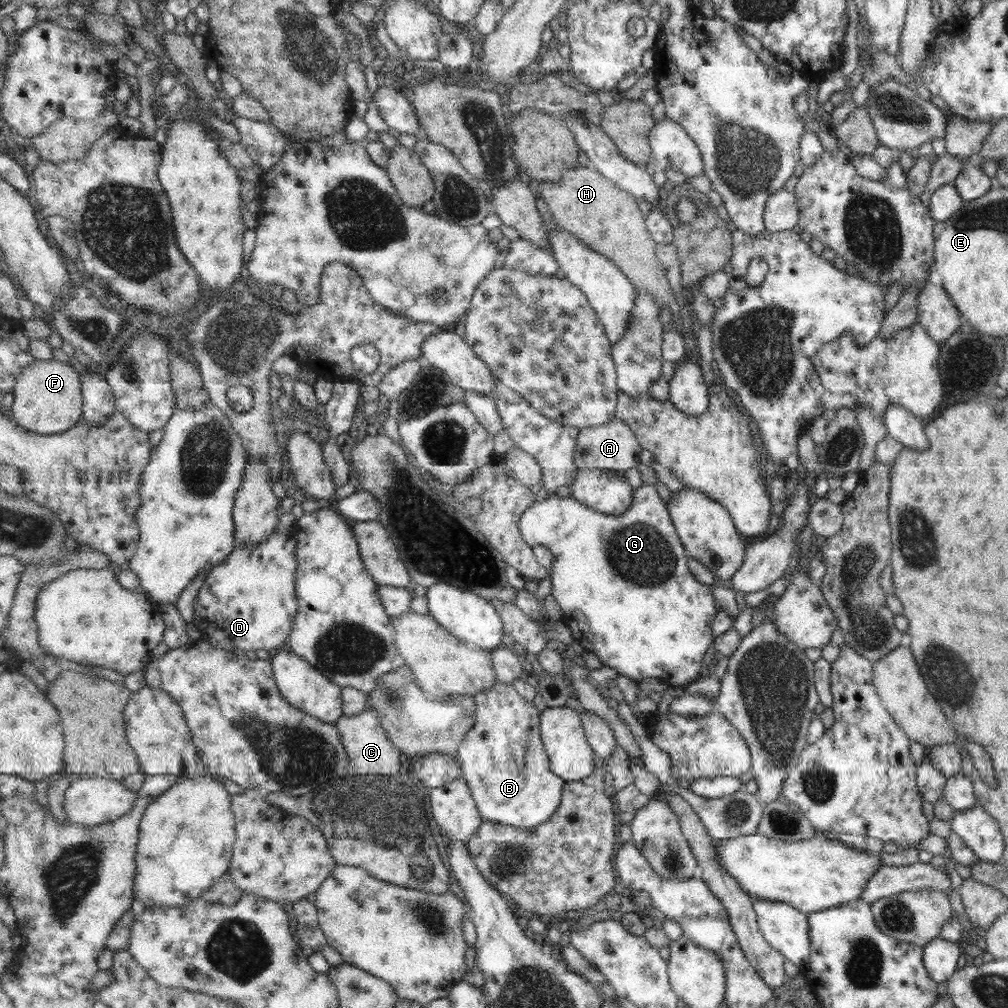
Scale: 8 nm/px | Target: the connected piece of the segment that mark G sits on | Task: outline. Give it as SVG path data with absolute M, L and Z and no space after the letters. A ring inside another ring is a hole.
M641 485L634 489L634 504L627 509L625 514L609 515L601 513L586 504L579 502L578 499L570 497L559 497L550 495L548 499L536 501L532 504L525 513L522 514L520 521L520 529L522 530L523 538L526 539L532 547L541 545L547 547L553 553L553 566L550 578L552 580L553 592L552 595L558 600L564 617L562 621L571 630L572 637L580 644L583 650L594 653L599 660L607 667L617 671L618 675L627 677L628 679L638 682L645 678L653 678L662 681L669 687L686 688L692 685L701 676L699 675L699 666L701 666L701 658L705 655L705 650L711 644L711 620L714 620L715 600L714 595L709 592L707 586L699 584L699 579L690 569L690 552L683 544L682 538L679 538L678 530L671 518L671 513L668 509L668 503L663 501L659 496L655 485Z

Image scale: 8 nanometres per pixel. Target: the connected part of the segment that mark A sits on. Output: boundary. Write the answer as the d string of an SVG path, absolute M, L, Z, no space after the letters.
M617 416L605 426L591 426L580 429L577 452L574 461L578 468L599 468L620 473L641 464L641 444L635 431Z

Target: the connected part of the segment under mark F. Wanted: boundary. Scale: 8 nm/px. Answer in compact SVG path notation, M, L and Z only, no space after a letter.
M54 359L33 361L18 374L13 394L14 403L9 415L31 432L42 435L66 433L84 418L82 377L68 363Z

